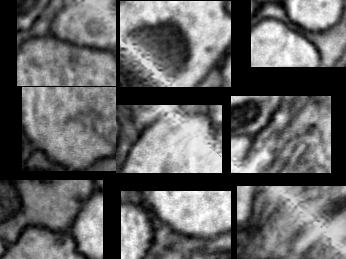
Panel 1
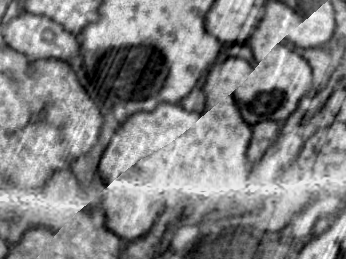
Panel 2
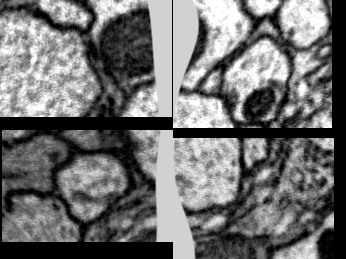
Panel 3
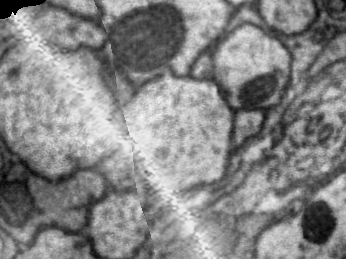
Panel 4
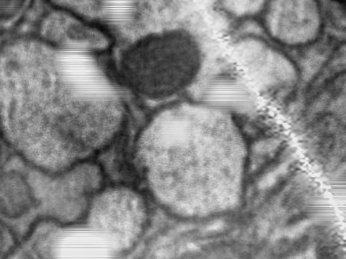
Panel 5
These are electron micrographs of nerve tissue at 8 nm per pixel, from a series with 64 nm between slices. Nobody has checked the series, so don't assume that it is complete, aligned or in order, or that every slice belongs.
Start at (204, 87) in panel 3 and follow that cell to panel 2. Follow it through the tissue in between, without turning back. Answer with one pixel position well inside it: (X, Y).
(194, 102)

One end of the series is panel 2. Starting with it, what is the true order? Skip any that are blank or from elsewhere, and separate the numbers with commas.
2, 1, 5, 4, 3

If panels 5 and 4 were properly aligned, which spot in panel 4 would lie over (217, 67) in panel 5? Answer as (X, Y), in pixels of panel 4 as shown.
(201, 42)

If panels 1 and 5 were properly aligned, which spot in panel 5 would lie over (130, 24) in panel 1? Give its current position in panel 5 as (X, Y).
(139, 35)

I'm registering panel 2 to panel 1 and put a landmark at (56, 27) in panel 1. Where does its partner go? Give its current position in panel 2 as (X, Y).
(12, 35)

